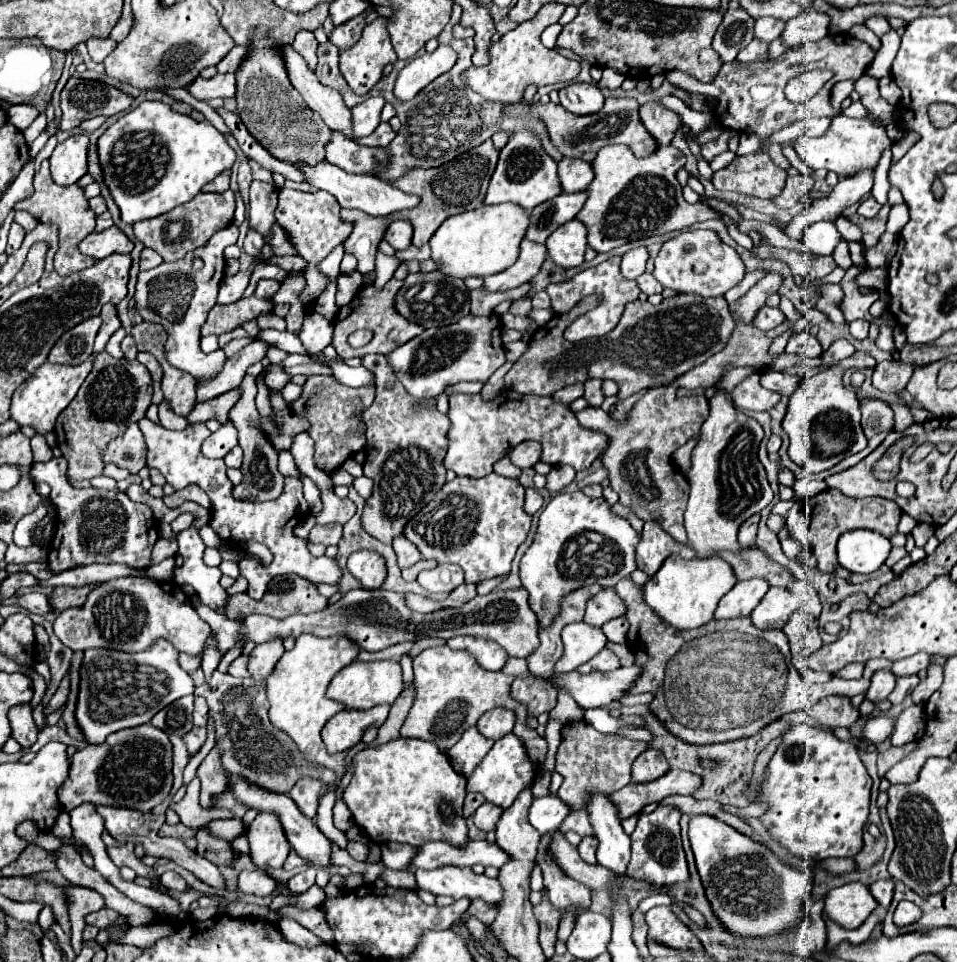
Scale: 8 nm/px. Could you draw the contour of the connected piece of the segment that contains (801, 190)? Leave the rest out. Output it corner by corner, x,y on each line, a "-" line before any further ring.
796,174
794,178
786,180
786,186
782,190
780,196
774,198
774,202
780,208
792,208
804,194
808,194
808,190
812,188
812,178
806,178
802,174

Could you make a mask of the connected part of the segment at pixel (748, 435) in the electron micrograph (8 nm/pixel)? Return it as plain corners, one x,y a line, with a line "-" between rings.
718,390
710,400
710,416
702,424
700,442
692,452
692,468
688,472
690,500
684,520
688,546
694,548
698,558
716,556
718,550
738,552
738,528
772,502
772,490
758,460
762,436
762,426
736,410
728,392

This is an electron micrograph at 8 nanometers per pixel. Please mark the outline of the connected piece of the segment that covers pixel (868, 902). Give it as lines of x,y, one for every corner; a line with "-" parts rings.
850,882
826,894
824,912
842,928
856,930
866,922
876,906
878,902
874,900
866,884

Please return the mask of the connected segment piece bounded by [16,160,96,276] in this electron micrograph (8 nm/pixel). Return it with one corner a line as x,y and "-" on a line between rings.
48,160
42,162
40,170
34,176
34,194
20,200
20,204
16,204
16,210
28,210
38,222
54,222
60,230
60,248
56,252
56,260
54,260
54,268
58,274
66,276
72,272
80,272
88,266
92,266
96,260
90,256
84,256
78,250
78,244
84,236
88,236
94,226
96,226
96,214
94,210
90,210
88,200
84,198
84,188
78,184
72,186
58,186
52,176
50,176
50,164

